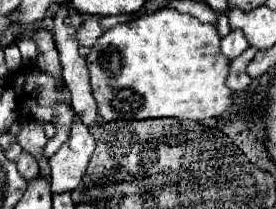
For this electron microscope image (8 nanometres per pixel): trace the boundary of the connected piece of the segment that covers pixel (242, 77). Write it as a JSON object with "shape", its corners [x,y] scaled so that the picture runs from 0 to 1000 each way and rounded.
{"shape":[[[902,225],[895,244],[880,244],[880,263],[851,273],[837,292],[837,340],[830,340],[830,378],[822,378],[822,416],[844,435],[873,435],[909,397],[909,368],[895,359],[895,301],[924,273],[931,234]]]}

